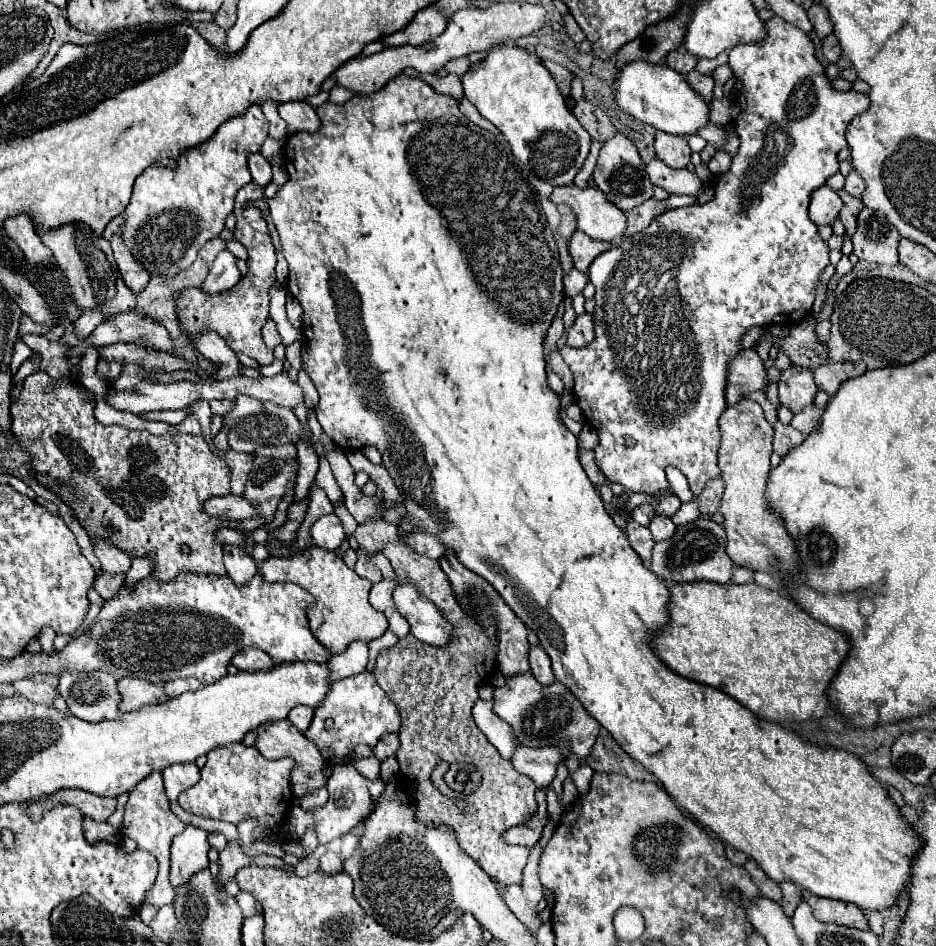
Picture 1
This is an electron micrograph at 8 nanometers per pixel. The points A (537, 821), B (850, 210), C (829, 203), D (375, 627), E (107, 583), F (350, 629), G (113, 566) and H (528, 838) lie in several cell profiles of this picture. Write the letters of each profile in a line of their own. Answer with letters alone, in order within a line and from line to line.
A H
B
C
D F
E
G

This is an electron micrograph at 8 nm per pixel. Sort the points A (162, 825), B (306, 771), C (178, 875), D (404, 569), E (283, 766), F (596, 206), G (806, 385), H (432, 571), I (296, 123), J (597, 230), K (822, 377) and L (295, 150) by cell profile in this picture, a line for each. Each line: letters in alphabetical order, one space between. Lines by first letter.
A
B
C
D H
E
F J
G
I
K
L

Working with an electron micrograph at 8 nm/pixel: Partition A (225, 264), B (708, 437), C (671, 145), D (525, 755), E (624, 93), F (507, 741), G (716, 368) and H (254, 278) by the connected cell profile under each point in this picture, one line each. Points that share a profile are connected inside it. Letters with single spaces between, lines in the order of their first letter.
A
B G
C
D
E
F
H

